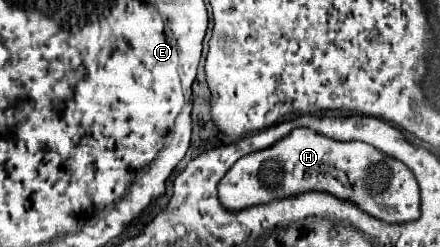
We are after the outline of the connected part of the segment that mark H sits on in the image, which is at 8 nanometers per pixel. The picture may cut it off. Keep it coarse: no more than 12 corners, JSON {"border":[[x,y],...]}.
{"border":[[297,128],[237,160],[219,200],[243,210],[309,190],[385,222],[419,186],[363,142]]}

